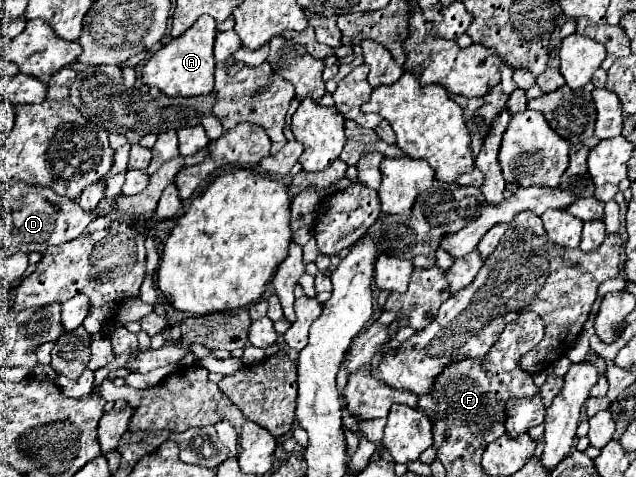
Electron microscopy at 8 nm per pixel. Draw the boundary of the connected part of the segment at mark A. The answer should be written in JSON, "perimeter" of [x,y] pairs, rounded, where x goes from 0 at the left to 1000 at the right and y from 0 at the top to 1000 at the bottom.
{"perimeter":[[[316,34],[288,75],[269,84],[253,105],[247,105],[225,138],[225,176],[250,184],[263,201],[316,201],[335,189],[335,88],[338,88],[338,42],[332,34]]]}

